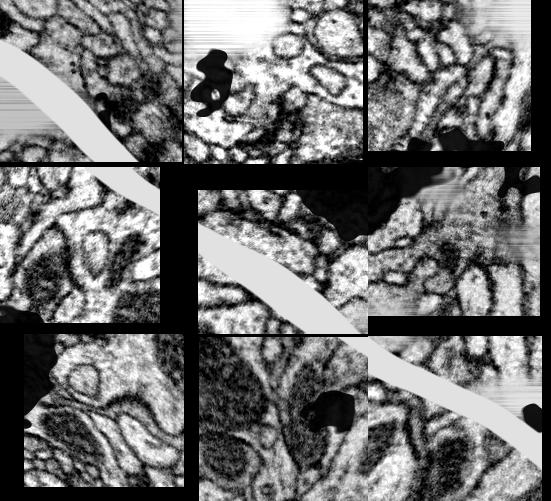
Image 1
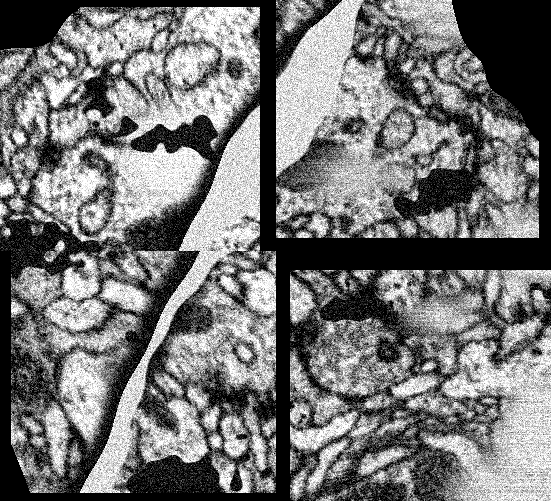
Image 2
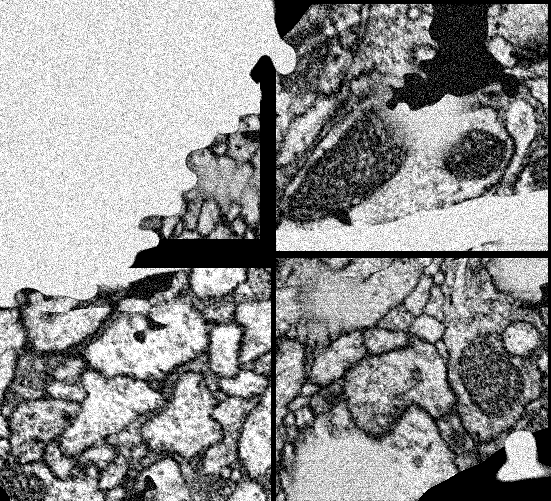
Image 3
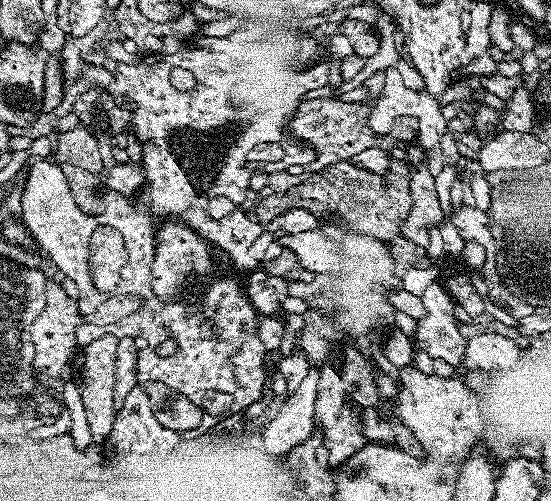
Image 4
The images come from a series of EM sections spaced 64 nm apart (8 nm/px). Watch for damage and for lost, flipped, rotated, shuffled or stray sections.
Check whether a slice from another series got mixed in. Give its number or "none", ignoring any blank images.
3

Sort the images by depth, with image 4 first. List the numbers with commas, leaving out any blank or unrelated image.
4, 2, 1

